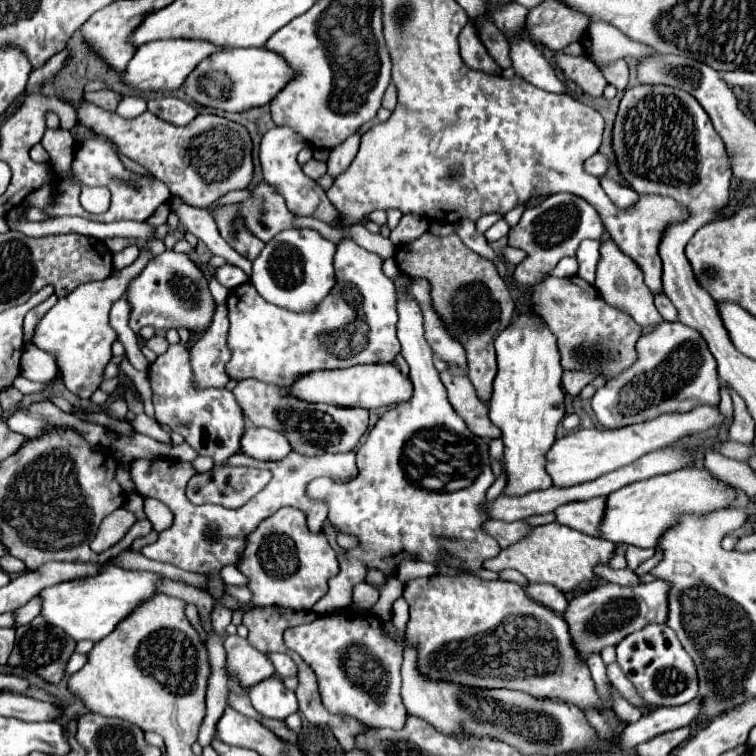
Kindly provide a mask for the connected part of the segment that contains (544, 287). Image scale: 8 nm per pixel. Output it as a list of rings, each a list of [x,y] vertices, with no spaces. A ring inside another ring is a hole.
[[[579,276],[545,278],[535,286],[533,308],[541,318],[549,320],[547,326],[557,338],[563,370],[591,372],[611,380],[637,360],[635,342],[643,334],[643,328],[627,312],[609,306],[599,290]]]

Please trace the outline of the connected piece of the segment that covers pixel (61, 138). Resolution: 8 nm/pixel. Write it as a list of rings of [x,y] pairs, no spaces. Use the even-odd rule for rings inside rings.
[[[63,128],[47,130],[41,144],[51,156],[51,162],[49,162],[51,168],[57,174],[69,174],[71,160],[73,160],[73,148],[75,148],[75,140],[73,140],[71,132],[63,130]]]

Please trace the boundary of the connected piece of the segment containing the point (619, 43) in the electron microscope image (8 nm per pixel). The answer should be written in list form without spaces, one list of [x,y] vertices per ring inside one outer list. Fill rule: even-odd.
[[[593,22],[589,34],[593,42],[590,58],[596,66],[607,66],[615,58],[627,58],[627,56],[645,58],[653,52],[651,48],[633,42],[631,38],[625,38],[615,26],[607,22]]]

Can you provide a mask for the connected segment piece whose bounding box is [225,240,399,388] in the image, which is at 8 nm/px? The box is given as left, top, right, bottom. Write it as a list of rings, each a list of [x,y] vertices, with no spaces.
[[[343,240],[337,244],[335,252],[335,274],[337,284],[323,298],[313,312],[291,312],[279,308],[275,304],[265,302],[251,282],[241,284],[239,288],[229,292],[227,308],[229,308],[229,348],[233,352],[231,360],[225,366],[225,372],[231,380],[255,378],[275,386],[293,386],[303,374],[313,370],[333,370],[333,368],[351,368],[357,364],[377,364],[377,362],[393,362],[399,352],[399,340],[395,334],[397,310],[395,310],[395,292],[393,282],[381,270],[381,258],[353,240]]]

